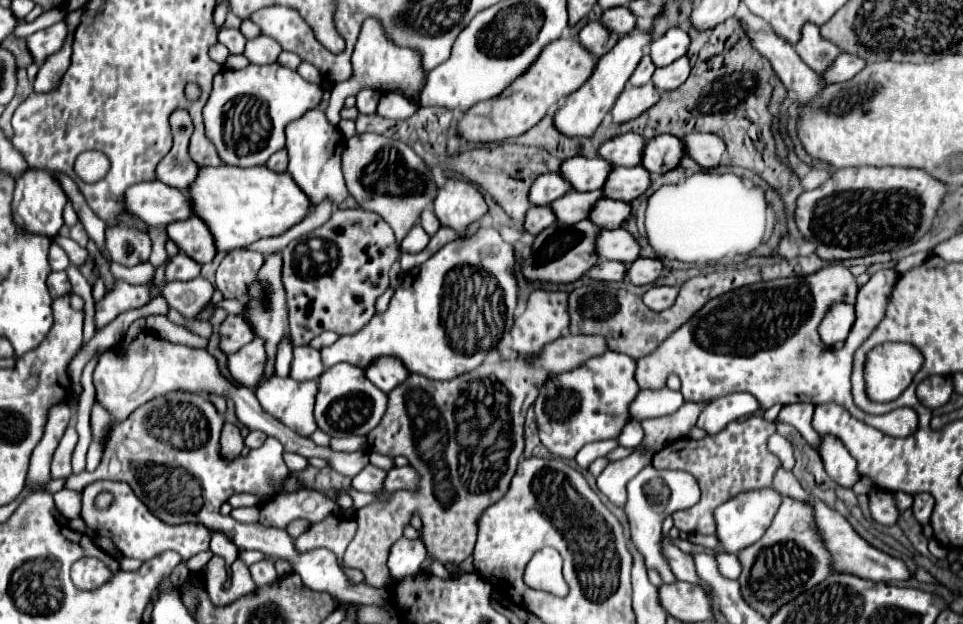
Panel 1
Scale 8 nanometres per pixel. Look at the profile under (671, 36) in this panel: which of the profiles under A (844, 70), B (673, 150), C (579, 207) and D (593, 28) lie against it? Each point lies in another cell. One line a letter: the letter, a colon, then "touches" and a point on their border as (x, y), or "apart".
A: apart
B: apart
C: apart
D: apart

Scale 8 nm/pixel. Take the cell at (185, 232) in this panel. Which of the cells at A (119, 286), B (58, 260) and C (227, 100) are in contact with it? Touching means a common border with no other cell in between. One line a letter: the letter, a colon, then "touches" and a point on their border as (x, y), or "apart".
A: apart
B: apart
C: apart

